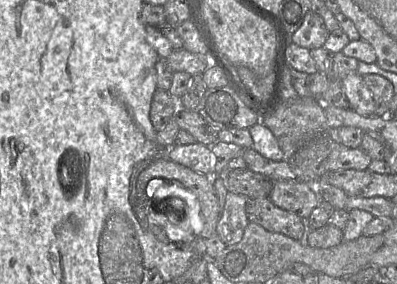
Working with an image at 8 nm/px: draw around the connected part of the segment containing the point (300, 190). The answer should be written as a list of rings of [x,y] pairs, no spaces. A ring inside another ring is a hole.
[[[299,180],[274,182],[269,199],[278,208],[301,218],[308,218],[320,201],[314,185]]]

